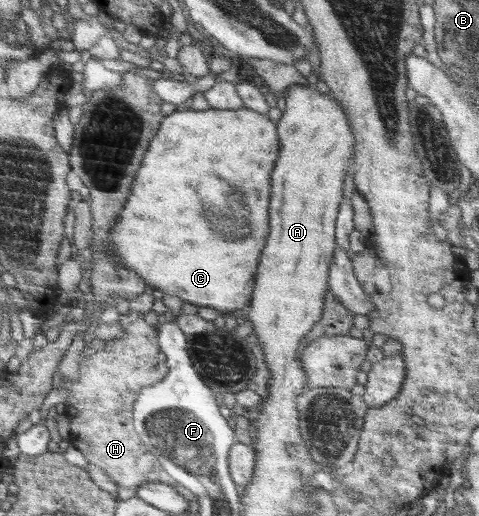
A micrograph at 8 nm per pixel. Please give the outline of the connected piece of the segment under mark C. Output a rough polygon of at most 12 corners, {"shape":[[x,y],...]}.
{"shape":[[165,117],[107,236],[165,295],[247,308],[277,129]]}

